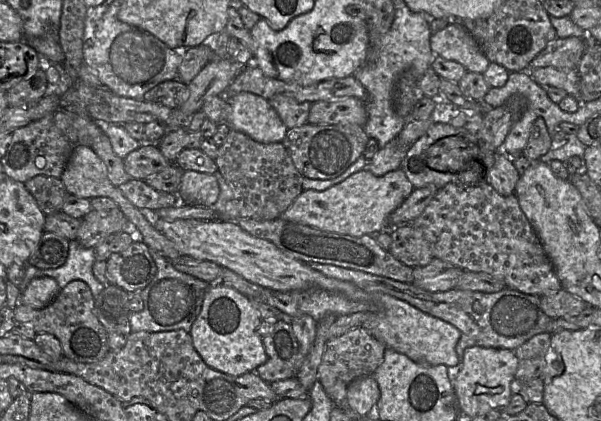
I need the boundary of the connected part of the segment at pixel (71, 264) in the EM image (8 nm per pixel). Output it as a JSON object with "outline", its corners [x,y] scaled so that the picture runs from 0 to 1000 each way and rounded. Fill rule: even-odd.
{"outline":[[[120,570],[116,572],[115,580],[115,601],[111,618],[103,632],[88,639],[67,639],[48,627],[42,627],[42,656],[38,667],[30,679],[33,689],[33,720],[35,720],[35,696],[42,689],[42,684],[53,663],[63,658],[85,658],[92,663],[101,686],[106,684],[118,667],[135,665],[148,679],[155,705],[156,708],[161,705],[175,679],[170,672],[166,672],[155,651],[153,634],[158,620],[160,620],[160,606],[156,589],[141,589],[130,572]]]}

